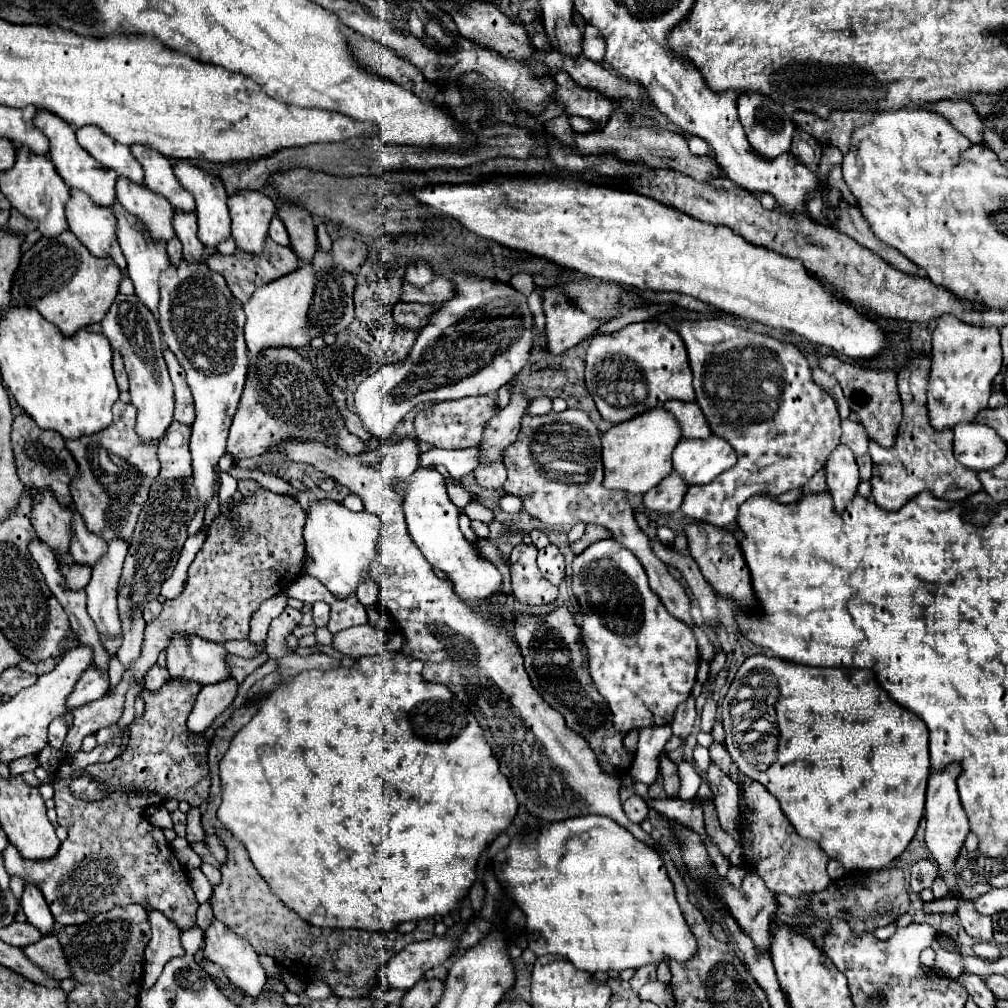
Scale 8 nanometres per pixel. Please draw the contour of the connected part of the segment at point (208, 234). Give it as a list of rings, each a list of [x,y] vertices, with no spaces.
[[[179,161],[173,165],[173,169],[175,169],[175,177],[179,179],[179,183],[187,191],[191,191],[195,197],[197,219],[199,219],[199,241],[205,247],[215,249],[221,241],[225,241],[231,235],[231,217],[229,217],[229,209],[227,209],[227,193],[225,193],[223,181],[217,175],[213,175],[189,161]]]

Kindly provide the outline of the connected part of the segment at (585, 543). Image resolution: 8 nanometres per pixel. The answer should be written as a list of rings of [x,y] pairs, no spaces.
[[[587,525],[585,535],[583,535],[579,541],[569,543],[569,549],[571,549],[575,555],[579,555],[579,553],[581,553],[581,551],[585,551],[591,543],[601,541],[601,539],[609,539],[609,537],[611,537],[611,533],[607,533],[607,529],[597,527],[597,525]]]

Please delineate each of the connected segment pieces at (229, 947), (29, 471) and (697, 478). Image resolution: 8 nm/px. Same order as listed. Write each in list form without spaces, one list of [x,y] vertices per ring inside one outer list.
[[[217,919],[211,921],[211,925],[205,929],[205,945],[203,945],[203,957],[217,963],[225,973],[227,977],[231,979],[231,983],[235,983],[239,989],[243,989],[247,995],[251,997],[257,997],[267,981],[267,975],[265,975],[265,969],[259,965],[257,961],[257,953],[253,951],[251,943],[247,943],[247,939],[235,935],[227,925],[219,923]]]
[[[21,413],[13,421],[11,441],[13,441],[17,473],[19,473],[19,479],[25,483],[25,487],[39,487],[39,489],[47,487],[47,489],[51,489],[55,493],[59,503],[69,507],[71,505],[69,481],[77,473],[77,463],[75,463],[73,455],[67,451],[63,437],[57,431],[39,429],[37,423],[27,413]]]
[[[717,435],[707,439],[681,439],[673,451],[673,469],[689,483],[711,483],[737,463],[735,449]]]

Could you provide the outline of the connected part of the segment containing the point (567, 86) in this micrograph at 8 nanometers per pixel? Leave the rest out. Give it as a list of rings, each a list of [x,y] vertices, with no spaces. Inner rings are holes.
[[[565,71],[555,73],[557,101],[569,115],[589,117],[593,123],[607,123],[613,113],[613,101],[595,89],[577,85]]]

